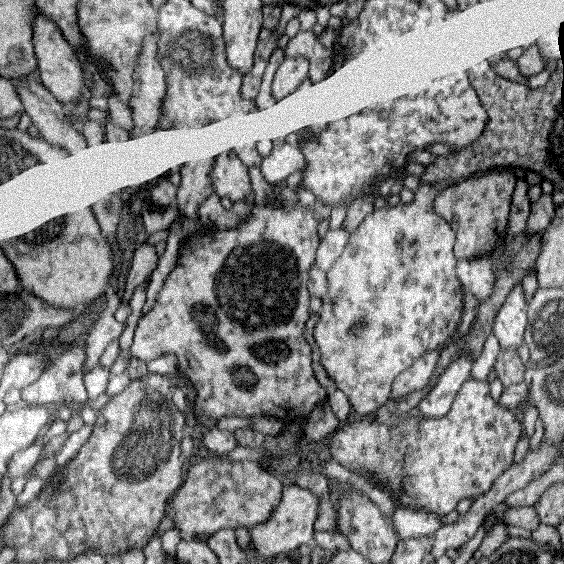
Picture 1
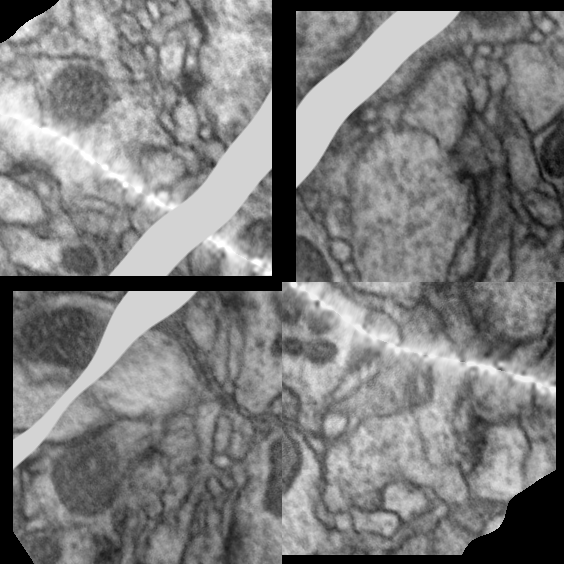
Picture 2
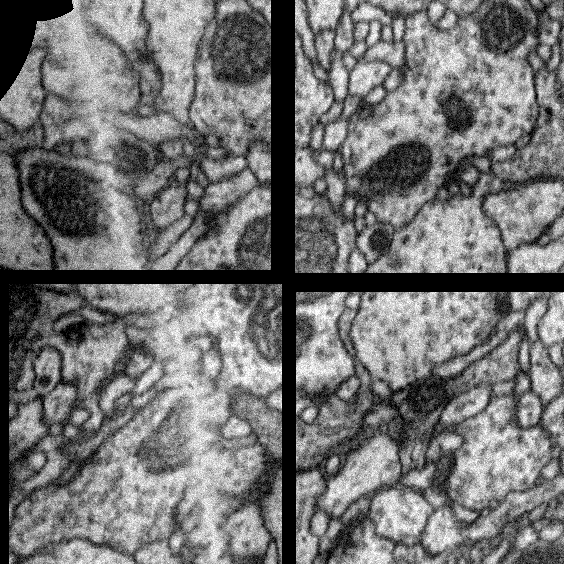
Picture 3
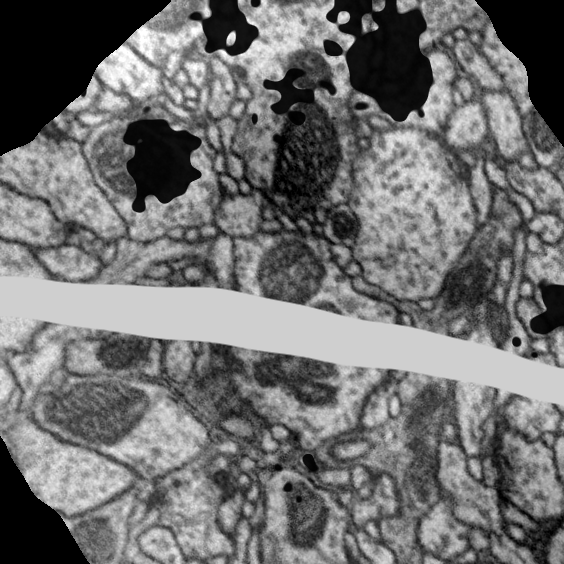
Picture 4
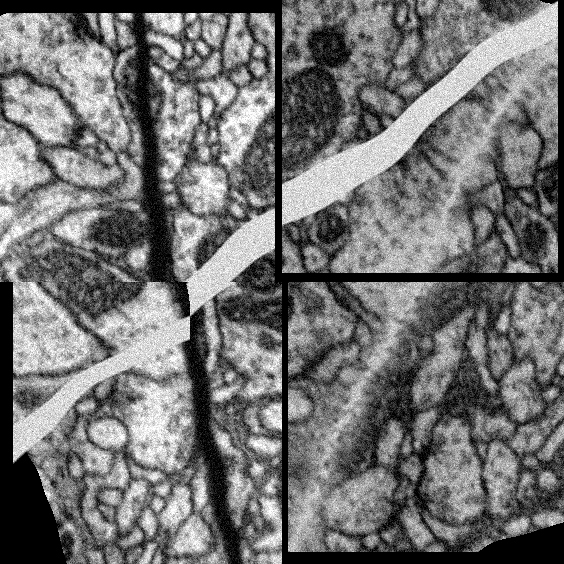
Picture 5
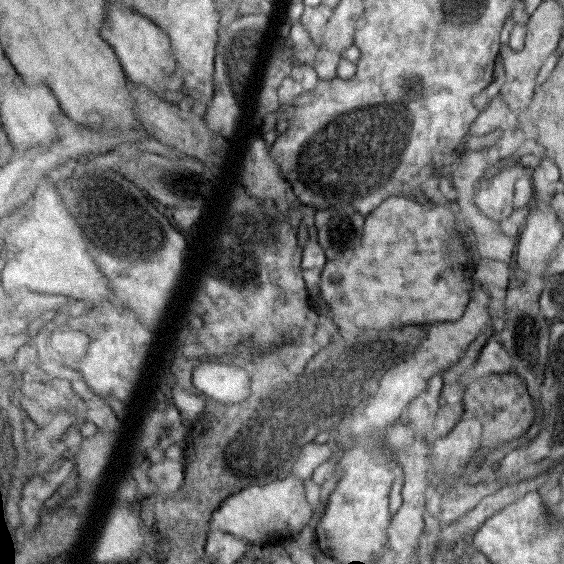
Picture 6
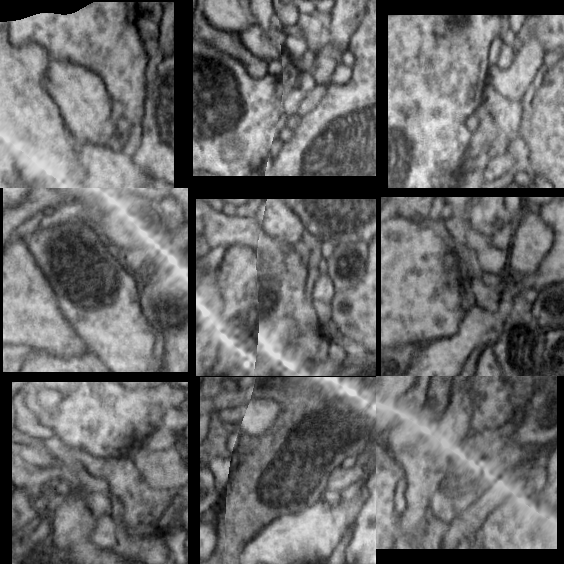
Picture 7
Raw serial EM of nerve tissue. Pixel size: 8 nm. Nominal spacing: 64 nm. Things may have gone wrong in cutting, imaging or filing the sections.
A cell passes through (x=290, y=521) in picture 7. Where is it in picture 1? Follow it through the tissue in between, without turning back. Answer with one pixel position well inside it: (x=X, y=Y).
(x=223, y=543)

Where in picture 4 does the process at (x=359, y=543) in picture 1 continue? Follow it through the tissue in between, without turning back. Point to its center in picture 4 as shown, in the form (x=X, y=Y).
(x=531, y=412)

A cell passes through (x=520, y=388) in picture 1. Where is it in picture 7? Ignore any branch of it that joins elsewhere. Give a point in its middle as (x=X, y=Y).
(x=489, y=374)

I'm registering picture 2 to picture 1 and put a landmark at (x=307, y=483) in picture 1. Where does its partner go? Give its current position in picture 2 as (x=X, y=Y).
(x=423, y=399)

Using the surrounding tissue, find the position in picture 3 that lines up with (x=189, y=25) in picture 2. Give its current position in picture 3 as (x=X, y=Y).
(x=393, y=70)

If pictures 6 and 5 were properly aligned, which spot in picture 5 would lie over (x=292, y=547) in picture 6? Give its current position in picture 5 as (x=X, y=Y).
(x=405, y=522)

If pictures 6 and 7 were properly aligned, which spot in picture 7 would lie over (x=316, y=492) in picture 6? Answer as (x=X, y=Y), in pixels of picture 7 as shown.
(x=343, y=516)

